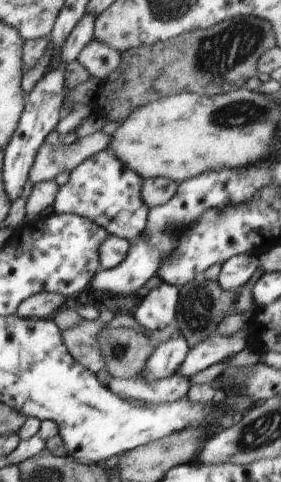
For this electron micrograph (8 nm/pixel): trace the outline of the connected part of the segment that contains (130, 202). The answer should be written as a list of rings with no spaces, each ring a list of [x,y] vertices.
[[[104,149],[72,170],[68,182],[58,188],[53,207],[57,214],[84,217],[104,227],[110,235],[132,243],[145,230],[150,210],[141,198],[142,188],[138,172],[122,163],[114,150]]]

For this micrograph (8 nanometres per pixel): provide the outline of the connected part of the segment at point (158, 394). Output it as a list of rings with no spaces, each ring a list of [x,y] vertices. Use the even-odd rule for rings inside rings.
[[[175,375],[162,378],[162,380],[113,377],[108,386],[114,394],[118,394],[119,398],[132,398],[132,400],[150,403],[176,402],[186,397],[188,390],[192,387],[189,377]]]

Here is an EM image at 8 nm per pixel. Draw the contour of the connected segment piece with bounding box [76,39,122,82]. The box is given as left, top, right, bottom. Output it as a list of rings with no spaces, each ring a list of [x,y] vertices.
[[[93,39],[78,54],[76,61],[86,68],[92,78],[105,82],[106,78],[119,68],[121,60],[122,56],[119,51]]]

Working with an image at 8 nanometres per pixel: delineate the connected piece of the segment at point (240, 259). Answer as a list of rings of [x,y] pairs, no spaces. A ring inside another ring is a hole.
[[[250,254],[236,255],[222,263],[216,282],[220,284],[222,290],[234,293],[243,289],[259,267],[261,267],[259,257]]]

